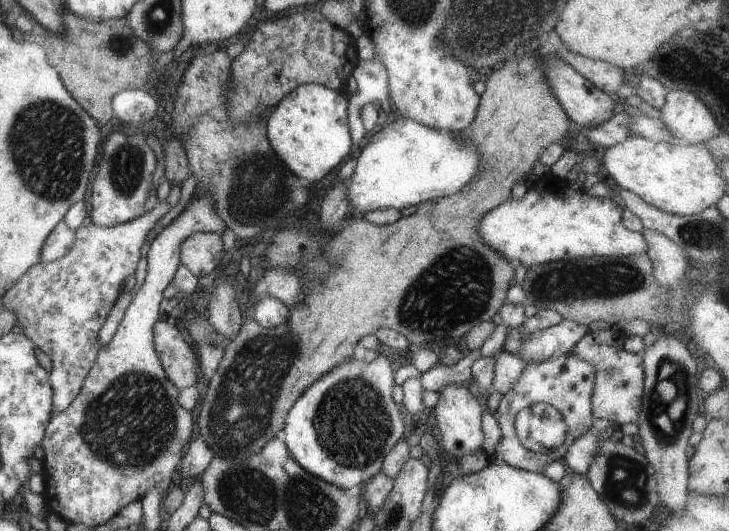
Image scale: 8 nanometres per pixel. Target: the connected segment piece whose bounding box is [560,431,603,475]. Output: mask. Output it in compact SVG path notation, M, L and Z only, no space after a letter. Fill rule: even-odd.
M595 431L587 432L571 442L560 461L568 471L586 475L593 454L599 452L599 444L603 444L603 438Z

